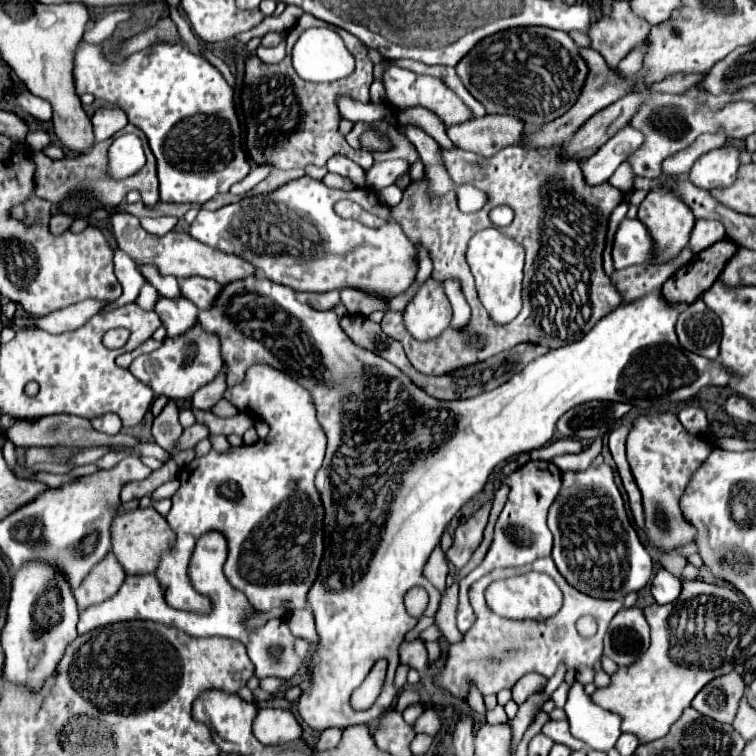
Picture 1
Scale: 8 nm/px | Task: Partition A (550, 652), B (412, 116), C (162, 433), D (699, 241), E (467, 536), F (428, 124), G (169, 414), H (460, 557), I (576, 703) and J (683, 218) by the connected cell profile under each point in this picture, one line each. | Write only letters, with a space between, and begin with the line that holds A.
A
B F
C G
D
E H
I
J

